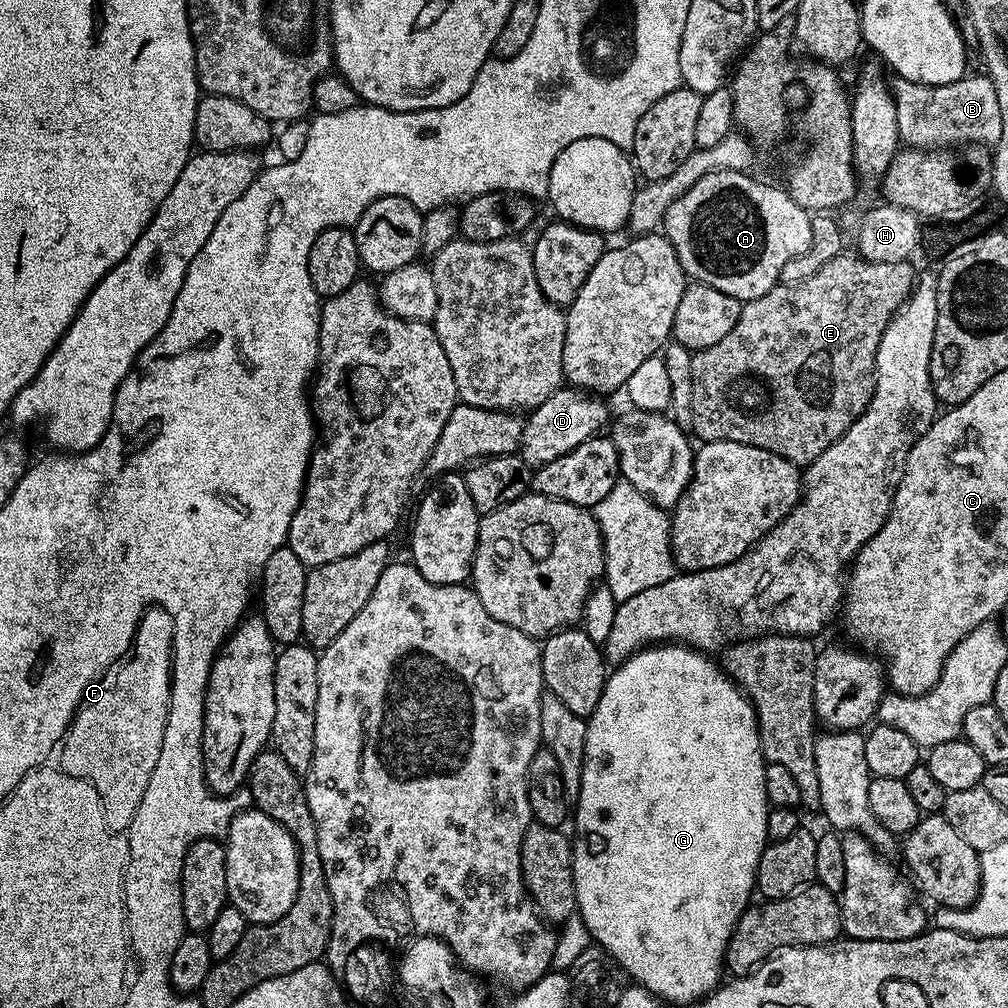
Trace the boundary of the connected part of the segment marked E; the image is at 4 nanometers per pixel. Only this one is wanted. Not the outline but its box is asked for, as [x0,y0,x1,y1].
[692,254,914,466]

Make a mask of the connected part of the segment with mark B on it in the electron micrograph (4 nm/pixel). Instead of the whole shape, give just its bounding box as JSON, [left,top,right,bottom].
[890,74,1002,150]

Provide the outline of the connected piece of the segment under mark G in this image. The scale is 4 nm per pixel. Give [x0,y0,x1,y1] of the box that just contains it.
[572,642,770,1005]

